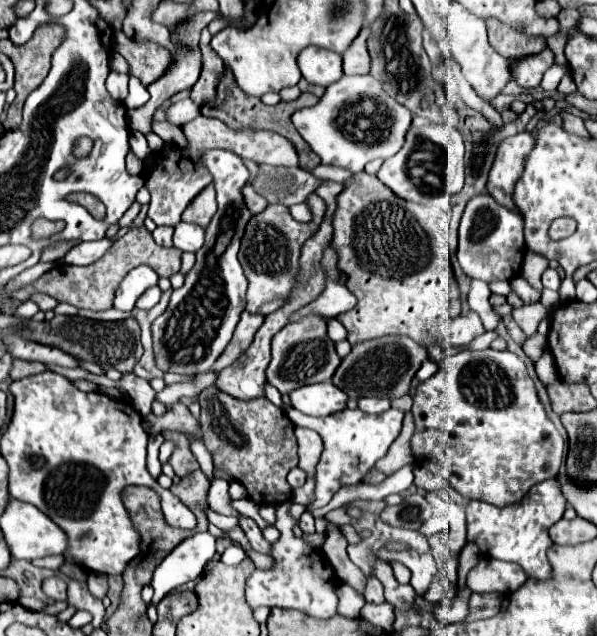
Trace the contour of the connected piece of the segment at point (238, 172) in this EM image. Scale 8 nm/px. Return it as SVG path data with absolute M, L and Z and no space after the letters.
M223 149L205 151L203 165L213 175L219 209L205 229L205 245L195 253L197 261L187 273L185 285L173 291L167 311L151 325L155 363L163 373L197 375L209 371L231 341L239 315L245 309L247 279L237 253L245 225L251 219L241 195L241 187L249 183L249 171L235 153Z

